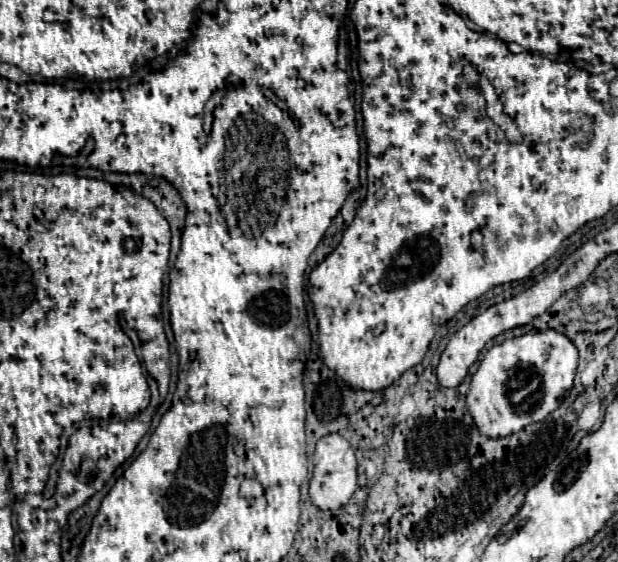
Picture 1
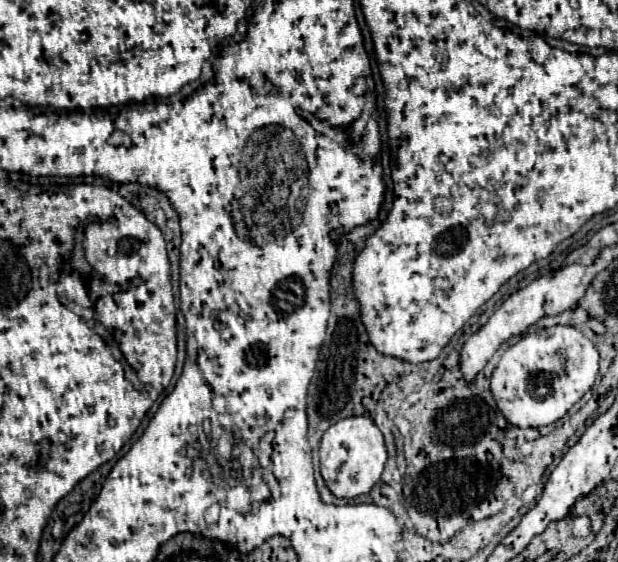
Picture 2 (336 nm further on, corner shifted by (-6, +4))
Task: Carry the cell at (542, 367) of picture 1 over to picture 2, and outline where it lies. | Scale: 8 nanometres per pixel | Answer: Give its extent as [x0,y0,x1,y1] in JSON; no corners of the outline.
[491,325,599,427]

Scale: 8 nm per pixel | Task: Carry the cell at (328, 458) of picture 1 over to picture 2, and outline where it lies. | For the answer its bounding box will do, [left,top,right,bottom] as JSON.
[319,417,387,499]

